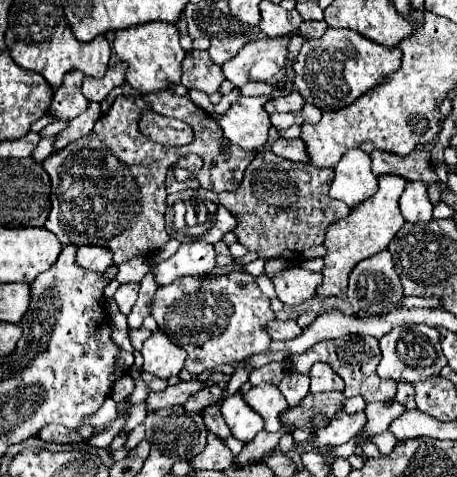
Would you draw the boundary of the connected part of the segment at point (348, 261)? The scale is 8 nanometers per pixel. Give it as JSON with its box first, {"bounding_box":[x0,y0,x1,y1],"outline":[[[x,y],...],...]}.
{"bounding_box":[318,175,408,297],"outline":[[[380,175],[378,183],[380,183],[380,189],[376,191],[376,195],[372,195],[372,199],[358,203],[356,207],[350,209],[348,217],[328,225],[326,241],[324,241],[326,255],[324,255],[324,269],[322,269],[324,283],[318,289],[318,293],[324,297],[334,297],[334,295],[344,293],[348,287],[348,275],[350,275],[352,267],[358,261],[386,249],[390,239],[404,225],[404,219],[402,219],[400,209],[398,209],[398,199],[404,193],[408,179],[400,179],[400,175]]]}

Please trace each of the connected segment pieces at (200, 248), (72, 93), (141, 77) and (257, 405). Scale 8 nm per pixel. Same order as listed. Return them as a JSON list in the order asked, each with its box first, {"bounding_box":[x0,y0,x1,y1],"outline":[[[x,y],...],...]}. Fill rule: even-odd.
[{"bounding_box":[152,239,216,285],"outline":[[[196,239],[192,243],[182,243],[176,255],[160,265],[152,265],[152,271],[156,271],[158,285],[168,285],[184,275],[208,275],[215,266],[216,254],[213,245]]]},{"bounding_box":[48,71,88,121],"outline":[[[70,71],[64,75],[64,83],[54,91],[54,101],[48,113],[52,113],[56,119],[70,121],[86,111],[88,99],[84,99],[80,91],[82,77],[84,75],[80,75],[80,71]]]},{"bounding_box":[114,21,186,95],"outline":[[[152,21],[152,23],[128,27],[124,31],[116,31],[114,51],[120,61],[128,63],[126,81],[142,95],[168,89],[168,83],[180,83],[180,71],[182,71],[180,65],[186,53],[180,47],[180,31],[178,25],[174,23]]]},{"bounding_box":[244,383,288,431],"outline":[[[260,383],[252,387],[244,399],[248,405],[258,411],[264,419],[264,429],[266,431],[278,431],[280,429],[280,413],[288,409],[288,403],[284,395],[280,393],[278,385],[274,383]]]}]

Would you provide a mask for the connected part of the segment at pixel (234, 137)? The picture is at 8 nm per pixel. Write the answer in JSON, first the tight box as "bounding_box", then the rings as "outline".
{"bounding_box":[218,97,270,151],"outline":[[[238,97],[226,115],[218,119],[224,137],[244,151],[260,151],[268,141],[270,129],[268,113],[262,107],[268,99],[270,97]]]}

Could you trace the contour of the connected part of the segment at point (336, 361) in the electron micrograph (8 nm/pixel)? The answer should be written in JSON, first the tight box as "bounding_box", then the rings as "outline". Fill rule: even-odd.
{"bounding_box":[290,335,396,403],"outline":[[[346,335],[340,339],[330,339],[330,341],[320,341],[316,343],[316,347],[310,347],[308,351],[304,351],[302,355],[292,355],[290,357],[294,369],[298,373],[308,375],[310,367],[316,361],[324,361],[328,363],[346,383],[344,395],[346,397],[356,397],[362,395],[368,403],[370,401],[390,401],[396,395],[396,383],[392,383],[392,379],[380,379],[376,375],[376,365],[380,361],[380,347],[378,347],[378,339],[374,337],[356,337],[356,335]]]}

